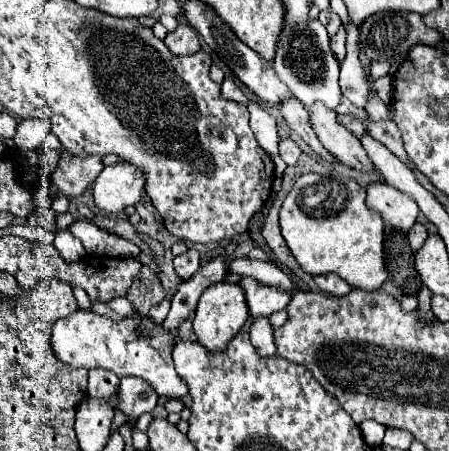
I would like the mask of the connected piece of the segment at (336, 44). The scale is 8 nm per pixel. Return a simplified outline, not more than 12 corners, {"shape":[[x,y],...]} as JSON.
{"shape":[[345,28],[331,38],[339,62],[345,60]]}

